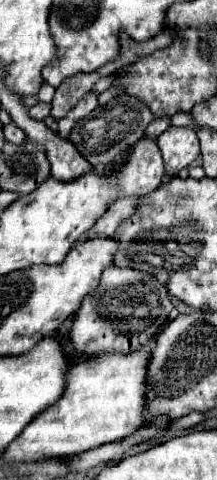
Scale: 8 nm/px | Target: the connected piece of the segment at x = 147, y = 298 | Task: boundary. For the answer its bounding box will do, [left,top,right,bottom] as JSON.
[69,265,173,355]

